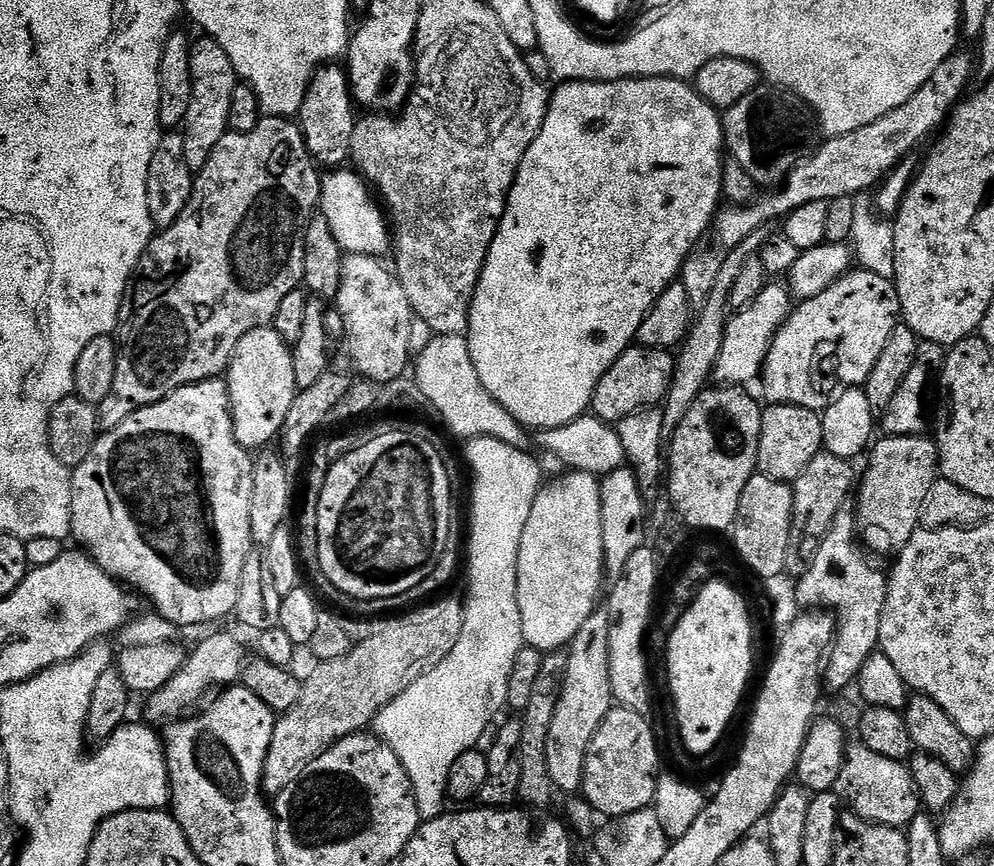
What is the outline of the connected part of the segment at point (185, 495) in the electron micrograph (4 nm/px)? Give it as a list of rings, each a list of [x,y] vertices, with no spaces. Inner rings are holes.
[[[224,378],[214,380],[203,380],[197,384],[187,384],[178,390],[174,390],[174,394],[170,394],[166,398],[162,398],[156,404],[151,404],[145,408],[139,408],[134,414],[130,414],[130,418],[126,418],[126,422],[122,422],[116,428],[107,429],[103,434],[97,436],[94,446],[90,450],[90,454],[86,454],[86,462],[82,462],[77,468],[71,469],[72,474],[72,534],[73,541],[80,540],[79,547],[83,549],[87,555],[91,556],[93,562],[105,572],[110,574],[113,580],[121,585],[127,586],[129,589],[137,588],[150,603],[153,604],[155,611],[170,621],[170,623],[183,626],[183,624],[212,624],[215,620],[220,620],[223,616],[231,617],[236,611],[236,603],[238,602],[238,590],[242,582],[242,566],[246,566],[246,558],[248,553],[253,551],[254,545],[252,535],[250,534],[250,494],[254,494],[254,474],[252,473],[253,457],[250,455],[249,449],[243,448],[237,442],[234,434],[234,422],[232,421],[232,407],[230,406],[230,398],[228,397],[228,381]]]

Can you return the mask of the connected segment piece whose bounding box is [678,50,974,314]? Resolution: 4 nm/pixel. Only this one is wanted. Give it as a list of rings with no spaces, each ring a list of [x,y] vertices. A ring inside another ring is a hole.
[[[963,50],[953,52],[946,58],[946,62],[938,66],[938,70],[934,70],[934,74],[930,74],[930,78],[926,78],[919,90],[910,94],[905,104],[890,110],[890,114],[882,114],[878,122],[862,126],[862,130],[825,139],[815,154],[808,160],[803,160],[775,191],[765,191],[743,206],[721,207],[710,229],[712,248],[717,253],[694,250],[680,265],[678,282],[686,286],[686,298],[693,313],[699,314],[702,306],[706,306],[706,298],[710,298],[710,290],[714,290],[718,282],[718,270],[722,270],[723,256],[734,250],[734,246],[746,242],[754,230],[771,225],[772,219],[776,219],[776,222],[783,221],[784,217],[798,210],[798,206],[807,206],[810,202],[831,201],[847,196],[855,198],[867,193],[875,189],[892,169],[905,163],[909,159],[908,155],[932,131],[935,133],[952,115],[953,108],[965,99],[964,90],[972,76],[972,68],[974,72],[973,57],[971,60]]]

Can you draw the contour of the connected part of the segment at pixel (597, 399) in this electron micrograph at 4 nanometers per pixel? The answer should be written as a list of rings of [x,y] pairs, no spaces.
[[[633,346],[626,349],[614,362],[614,366],[610,366],[606,374],[602,374],[592,395],[591,415],[604,421],[605,424],[615,426],[622,418],[640,411],[641,408],[659,405],[668,395],[674,378],[675,365],[676,356],[663,348]]]

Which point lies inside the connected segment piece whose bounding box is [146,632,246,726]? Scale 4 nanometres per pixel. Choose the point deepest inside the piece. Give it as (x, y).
(219, 661)

